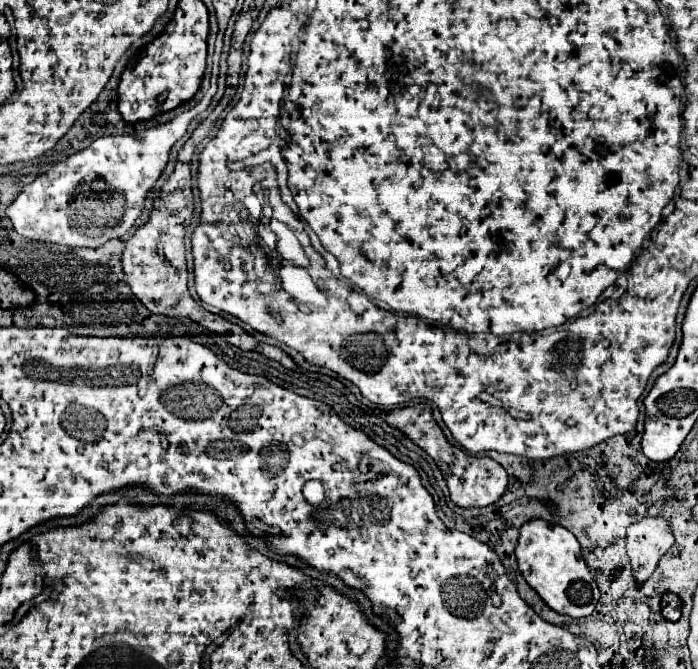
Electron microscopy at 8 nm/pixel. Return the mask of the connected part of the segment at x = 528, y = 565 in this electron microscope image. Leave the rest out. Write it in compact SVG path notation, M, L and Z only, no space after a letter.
M528 520L520 528L516 560L528 586L534 588L554 612L572 618L590 616L594 612L600 598L598 584L594 582L586 562L582 560L580 544L570 530L546 520Z

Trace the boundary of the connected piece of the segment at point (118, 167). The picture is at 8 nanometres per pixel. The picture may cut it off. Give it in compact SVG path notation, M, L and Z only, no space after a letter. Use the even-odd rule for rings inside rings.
M214 84L204 94L202 102L170 122L146 128L138 134L102 136L82 152L40 174L6 208L6 216L14 230L30 240L64 244L72 248L98 248L112 238L122 238L140 216L148 190L160 178L168 162L170 148L186 134L190 120L206 110L212 94Z

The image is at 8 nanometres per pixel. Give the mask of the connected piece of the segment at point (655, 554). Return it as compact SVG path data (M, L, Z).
M642 518L628 526L626 550L632 564L632 574L638 582L646 582L658 560L674 544L674 534L666 518Z

